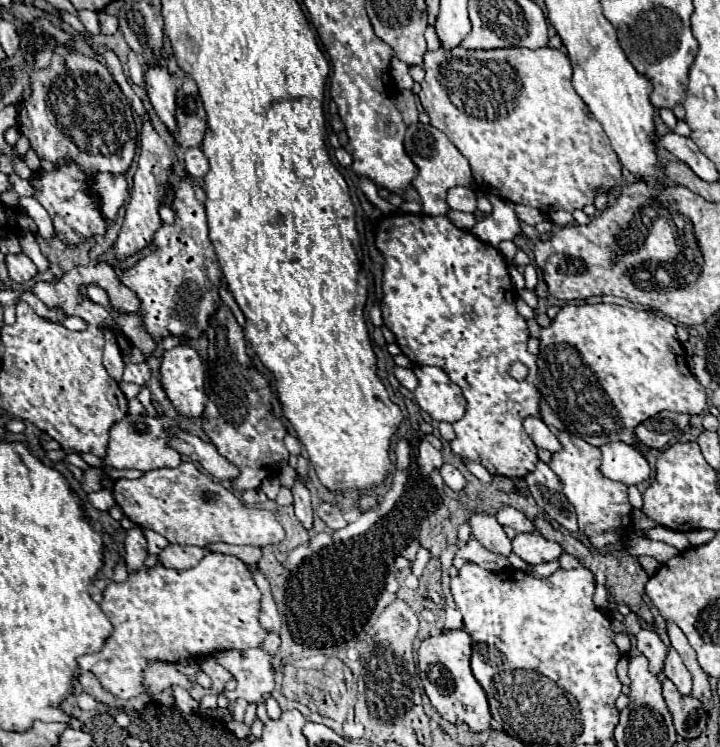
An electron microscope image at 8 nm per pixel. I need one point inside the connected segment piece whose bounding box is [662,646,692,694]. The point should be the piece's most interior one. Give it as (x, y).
(674, 668)

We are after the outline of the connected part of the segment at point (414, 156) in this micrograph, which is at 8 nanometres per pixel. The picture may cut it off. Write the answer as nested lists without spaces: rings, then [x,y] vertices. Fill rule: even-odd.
[[[412,124],[406,130],[406,140],[404,140],[406,154],[410,160],[418,166],[418,176],[414,178],[414,188],[420,194],[424,214],[428,216],[440,216],[448,214],[450,206],[446,202],[446,192],[454,186],[472,186],[472,172],[468,160],[450,144],[450,140],[430,124]]]

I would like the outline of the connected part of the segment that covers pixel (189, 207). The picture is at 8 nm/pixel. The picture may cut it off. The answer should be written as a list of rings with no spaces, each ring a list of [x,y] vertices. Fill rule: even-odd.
[[[190,180],[180,182],[172,210],[176,214],[176,222],[172,226],[164,224],[154,234],[156,252],[140,260],[134,268],[122,272],[122,282],[138,294],[140,316],[146,330],[156,340],[168,334],[198,338],[208,328],[208,318],[216,312],[220,302],[220,266],[208,238],[204,206],[196,200]]]

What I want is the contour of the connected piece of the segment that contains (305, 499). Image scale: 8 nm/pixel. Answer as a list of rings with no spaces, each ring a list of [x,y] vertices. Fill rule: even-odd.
[[[296,478],[292,486],[292,496],[294,496],[294,514],[302,522],[304,528],[312,526],[312,506],[310,506],[310,490],[306,488],[306,482],[302,478]]]

